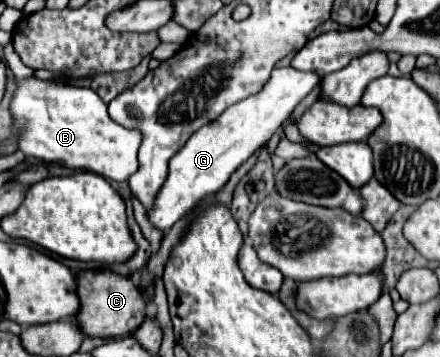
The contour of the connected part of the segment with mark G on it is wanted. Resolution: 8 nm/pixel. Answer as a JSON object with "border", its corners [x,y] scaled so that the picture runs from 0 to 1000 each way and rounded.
{"border":[[[627,188],[595,244],[591,261],[577,261],[532,294],[523,294],[491,339],[455,356],[423,406],[386,445],[386,485],[355,546],[350,574],[332,591],[336,619],[382,653],[395,625],[427,602],[427,591],[450,574],[468,546],[495,541],[523,501],[523,490],[555,462],[655,333],[664,305],[718,244],[727,221],[718,204],[677,199],[668,188]]]}

